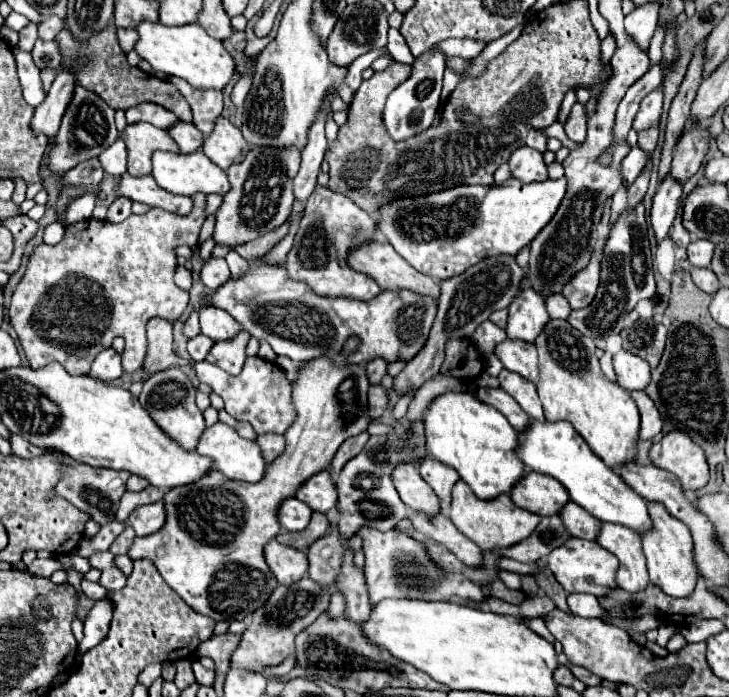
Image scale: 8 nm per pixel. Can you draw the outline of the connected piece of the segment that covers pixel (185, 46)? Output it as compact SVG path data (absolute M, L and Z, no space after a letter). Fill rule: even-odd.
M143 21L137 27L139 41L135 51L157 71L163 71L165 75L175 75L179 79L185 79L193 89L217 89L221 91L235 73L235 61L227 53L221 41L209 37L205 29L197 23L183 25L183 27L165 27L161 23Z

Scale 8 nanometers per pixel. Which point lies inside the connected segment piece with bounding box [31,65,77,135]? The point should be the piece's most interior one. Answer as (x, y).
(48, 115)

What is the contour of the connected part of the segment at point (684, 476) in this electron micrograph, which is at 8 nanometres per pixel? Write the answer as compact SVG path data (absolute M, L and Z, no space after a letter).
M679 431L667 433L659 443L653 443L649 457L657 467L671 471L685 491L697 491L709 481L709 467L703 449L693 443L689 435Z

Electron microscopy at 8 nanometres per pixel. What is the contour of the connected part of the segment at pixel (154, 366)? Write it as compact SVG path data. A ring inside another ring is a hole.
M153 317L147 323L147 357L143 373L151 375L171 365L179 365L179 357L173 353L173 323L163 317Z

